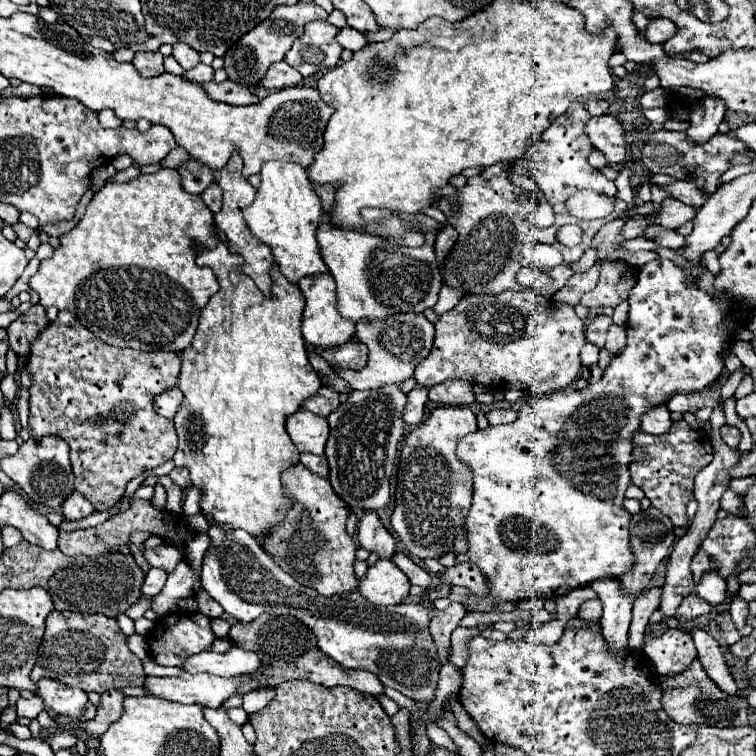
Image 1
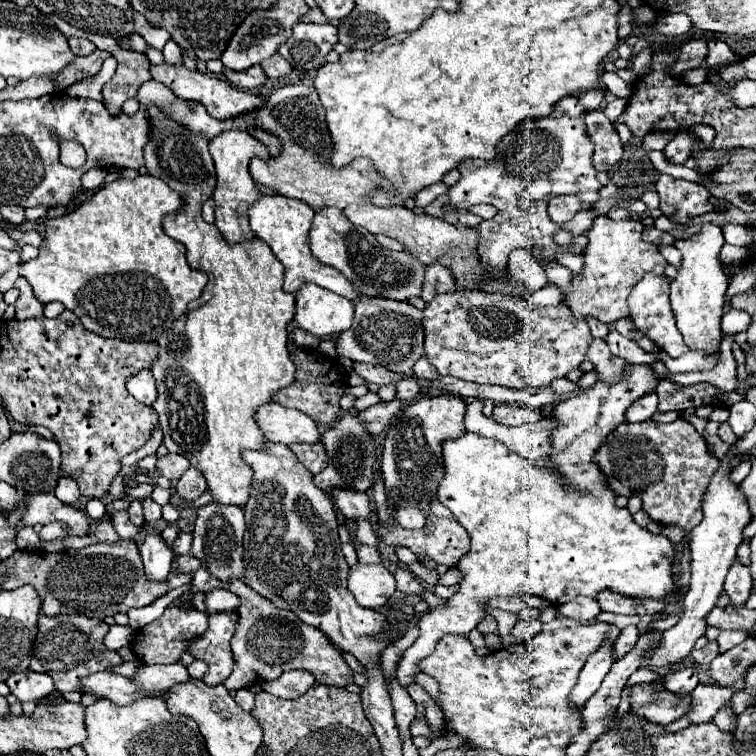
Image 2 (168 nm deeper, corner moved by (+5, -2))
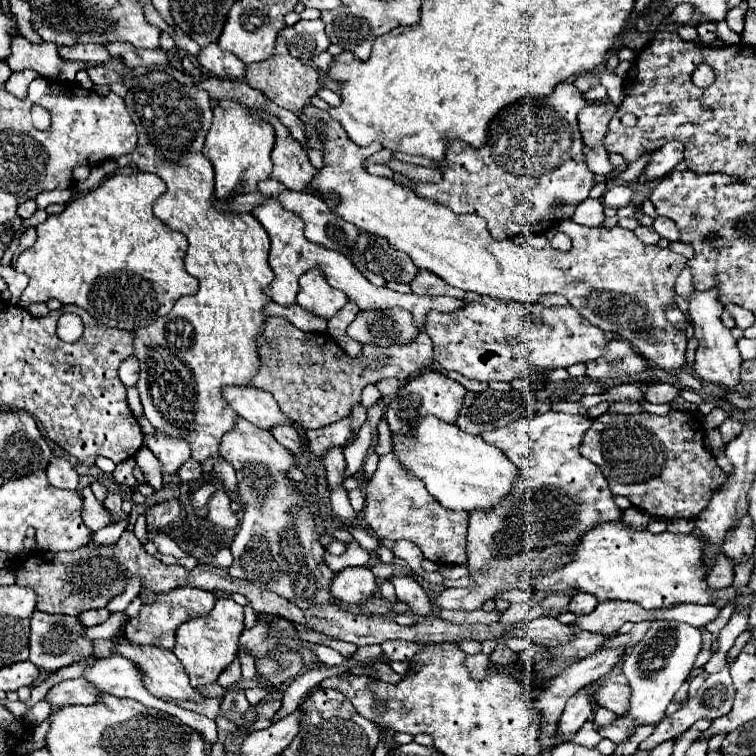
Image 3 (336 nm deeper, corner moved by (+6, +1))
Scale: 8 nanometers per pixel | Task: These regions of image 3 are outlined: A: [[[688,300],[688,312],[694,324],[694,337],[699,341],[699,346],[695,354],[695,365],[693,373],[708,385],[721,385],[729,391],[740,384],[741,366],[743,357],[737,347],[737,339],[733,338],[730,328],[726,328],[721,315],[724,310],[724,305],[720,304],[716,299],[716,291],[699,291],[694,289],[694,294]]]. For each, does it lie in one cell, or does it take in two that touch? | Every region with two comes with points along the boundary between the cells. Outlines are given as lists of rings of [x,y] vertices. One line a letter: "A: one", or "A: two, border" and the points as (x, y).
A: one

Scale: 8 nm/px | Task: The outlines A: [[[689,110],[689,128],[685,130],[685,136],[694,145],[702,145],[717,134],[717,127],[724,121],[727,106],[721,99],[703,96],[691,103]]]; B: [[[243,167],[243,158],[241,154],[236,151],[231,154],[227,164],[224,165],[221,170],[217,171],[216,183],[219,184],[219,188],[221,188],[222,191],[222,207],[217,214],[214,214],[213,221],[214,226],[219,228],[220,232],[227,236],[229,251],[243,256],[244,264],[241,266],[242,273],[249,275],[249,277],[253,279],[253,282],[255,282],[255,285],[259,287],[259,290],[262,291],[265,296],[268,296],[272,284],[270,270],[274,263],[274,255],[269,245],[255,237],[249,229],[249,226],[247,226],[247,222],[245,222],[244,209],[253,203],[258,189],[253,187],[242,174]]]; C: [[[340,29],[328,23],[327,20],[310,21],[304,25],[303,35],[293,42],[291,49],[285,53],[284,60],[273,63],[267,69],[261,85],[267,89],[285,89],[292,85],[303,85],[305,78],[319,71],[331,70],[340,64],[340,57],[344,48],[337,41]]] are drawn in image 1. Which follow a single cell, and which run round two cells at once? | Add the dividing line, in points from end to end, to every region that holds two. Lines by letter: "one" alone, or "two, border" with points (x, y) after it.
A: one
B: one
C: two, border (283, 60), (290, 64), (304, 78)

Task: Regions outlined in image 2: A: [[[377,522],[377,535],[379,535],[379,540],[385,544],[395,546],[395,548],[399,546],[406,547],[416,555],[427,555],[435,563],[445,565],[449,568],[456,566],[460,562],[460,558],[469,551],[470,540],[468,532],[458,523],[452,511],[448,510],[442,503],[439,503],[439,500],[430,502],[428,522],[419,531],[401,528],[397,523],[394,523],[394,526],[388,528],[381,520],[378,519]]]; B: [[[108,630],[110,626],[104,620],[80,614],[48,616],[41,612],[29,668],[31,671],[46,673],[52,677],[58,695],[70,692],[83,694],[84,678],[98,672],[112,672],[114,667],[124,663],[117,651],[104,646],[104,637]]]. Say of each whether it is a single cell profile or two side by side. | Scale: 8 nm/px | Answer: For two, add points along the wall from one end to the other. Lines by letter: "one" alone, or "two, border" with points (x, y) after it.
A: one
B: one

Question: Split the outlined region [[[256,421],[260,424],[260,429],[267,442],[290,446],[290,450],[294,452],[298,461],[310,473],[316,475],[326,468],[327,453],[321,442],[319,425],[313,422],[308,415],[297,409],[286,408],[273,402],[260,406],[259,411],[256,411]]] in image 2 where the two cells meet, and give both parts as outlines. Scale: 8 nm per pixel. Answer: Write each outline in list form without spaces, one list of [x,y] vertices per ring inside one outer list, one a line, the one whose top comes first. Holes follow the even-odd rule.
[[[279,403],[260,406],[256,421],[267,442],[291,446],[294,443],[315,444],[321,442],[319,425],[297,409],[286,408]]]
[[[322,442],[310,445],[294,443],[290,446],[290,450],[294,452],[302,466],[313,475],[319,474],[326,468],[327,453]]]

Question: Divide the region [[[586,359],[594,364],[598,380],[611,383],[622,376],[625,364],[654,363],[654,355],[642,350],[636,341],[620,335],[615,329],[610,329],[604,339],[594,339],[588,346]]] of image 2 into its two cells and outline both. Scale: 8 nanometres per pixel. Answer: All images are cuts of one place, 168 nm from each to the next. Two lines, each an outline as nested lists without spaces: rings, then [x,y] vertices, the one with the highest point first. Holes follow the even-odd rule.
[[[610,329],[608,335],[604,338],[604,342],[607,343],[607,347],[616,359],[623,359],[627,364],[651,365],[655,361],[654,355],[646,353],[636,341],[627,339],[615,329]]]
[[[592,338],[586,353],[586,359],[594,364],[598,380],[604,380],[607,383],[611,383],[622,376],[622,369],[627,364],[623,359],[616,359],[604,339],[600,338]]]

